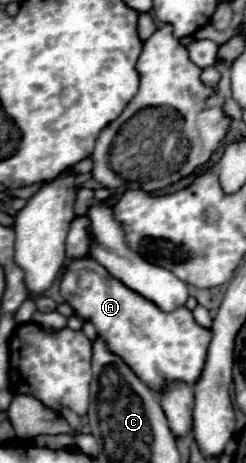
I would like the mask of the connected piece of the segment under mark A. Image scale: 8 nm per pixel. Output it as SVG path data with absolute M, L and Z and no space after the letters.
M92 257L74 259L68 265L60 283L60 293L72 305L76 315L96 327L108 351L124 359L138 379L144 381L156 395L162 395L162 391L174 381L194 385L200 379L212 329L200 327L190 309L158 309L150 299L128 289L120 279L112 277Z

